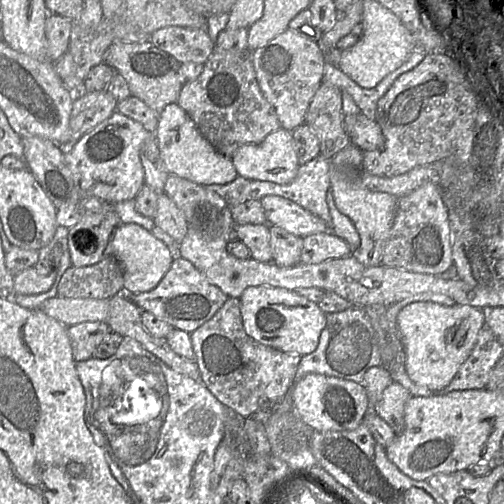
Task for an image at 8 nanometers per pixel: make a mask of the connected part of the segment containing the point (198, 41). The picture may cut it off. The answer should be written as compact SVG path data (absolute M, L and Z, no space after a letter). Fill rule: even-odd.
M163 27L156 30L150 40L157 48L169 53L182 64L205 64L215 47L207 29L193 27Z

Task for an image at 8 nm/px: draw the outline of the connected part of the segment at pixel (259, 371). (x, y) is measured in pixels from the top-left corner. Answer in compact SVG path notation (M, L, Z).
M228 297L216 314L191 333L191 342L200 370L201 381L227 408L243 418L250 417L263 408L272 408L286 395L294 384L301 357L261 344L245 332L240 298Z

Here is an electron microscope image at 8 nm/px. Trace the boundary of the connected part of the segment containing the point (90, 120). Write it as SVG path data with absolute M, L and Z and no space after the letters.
M106 89L76 96L69 121L68 144L75 144L86 132L109 118L114 113L117 103Z

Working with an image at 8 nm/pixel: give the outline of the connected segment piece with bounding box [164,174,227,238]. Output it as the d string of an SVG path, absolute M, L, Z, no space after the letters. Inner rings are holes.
M170 174L165 183L165 193L184 213L188 227L198 230L203 236L213 238L220 233L222 211L226 201L213 191L207 191L203 185Z

